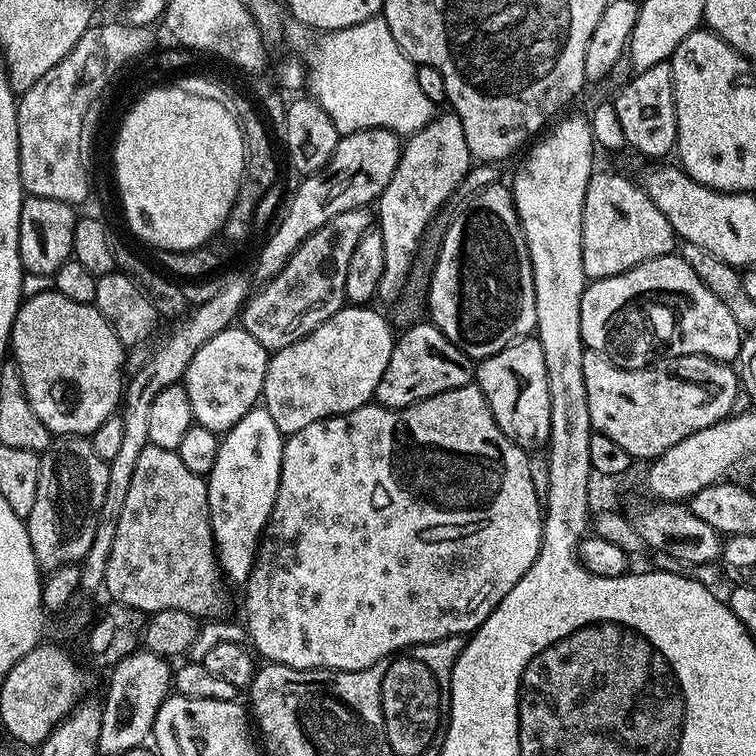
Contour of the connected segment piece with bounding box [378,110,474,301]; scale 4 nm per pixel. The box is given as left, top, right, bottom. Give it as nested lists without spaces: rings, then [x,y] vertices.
[[[448,110],[446,114],[438,114],[421,132],[407,137],[400,149],[400,161],[394,170],[394,178],[390,178],[390,186],[386,186],[378,201],[378,231],[382,234],[382,250],[386,250],[386,266],[382,266],[382,282],[380,283],[379,299],[395,301],[401,295],[404,283],[412,272],[412,263],[416,260],[416,251],[432,224],[432,219],[440,212],[440,207],[453,195],[457,195],[460,183],[466,178],[474,161],[466,146],[466,134],[462,130],[462,122],[456,113]]]

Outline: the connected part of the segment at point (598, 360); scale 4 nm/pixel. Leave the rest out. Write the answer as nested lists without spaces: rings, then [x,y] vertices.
[[[585,351],[582,378],[586,378],[586,402],[590,402],[593,429],[622,446],[637,461],[651,462],[682,438],[733,415],[742,385],[731,363],[683,357],[684,373],[663,372],[660,366],[619,368],[602,354]]]

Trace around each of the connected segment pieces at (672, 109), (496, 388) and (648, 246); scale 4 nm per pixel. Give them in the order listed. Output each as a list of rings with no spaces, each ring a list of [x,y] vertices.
[[[665,62],[635,73],[633,80],[614,97],[618,123],[626,134],[626,145],[644,156],[664,158],[676,147],[676,103],[672,85],[672,65]]]
[[[515,340],[498,354],[479,361],[474,368],[474,383],[482,390],[502,434],[525,450],[540,450],[547,445],[550,434],[550,386],[546,382],[546,358],[542,358],[539,340]]]
[[[593,171],[582,206],[582,266],[589,281],[622,274],[634,266],[677,251],[678,237],[666,214],[650,202],[639,183],[616,172]]]

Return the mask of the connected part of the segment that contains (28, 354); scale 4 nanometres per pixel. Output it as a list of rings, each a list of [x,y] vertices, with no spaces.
[[[55,290],[36,292],[32,297],[30,296],[21,303],[18,314],[14,318],[14,326],[12,327],[10,337],[10,356],[22,374],[22,384],[26,390],[26,396],[30,398],[30,406],[34,406],[34,412],[38,414],[38,418],[42,418],[44,425],[52,431],[53,437],[91,437],[92,432],[98,430],[98,426],[102,426],[102,422],[106,422],[106,418],[117,415],[118,409],[121,407],[126,385],[126,373],[124,374],[124,352],[126,352],[126,345],[118,338],[118,334],[114,334],[110,322],[106,322],[106,318],[102,318],[102,314],[97,310],[95,304],[74,302],[71,298],[66,298],[66,294]]]

